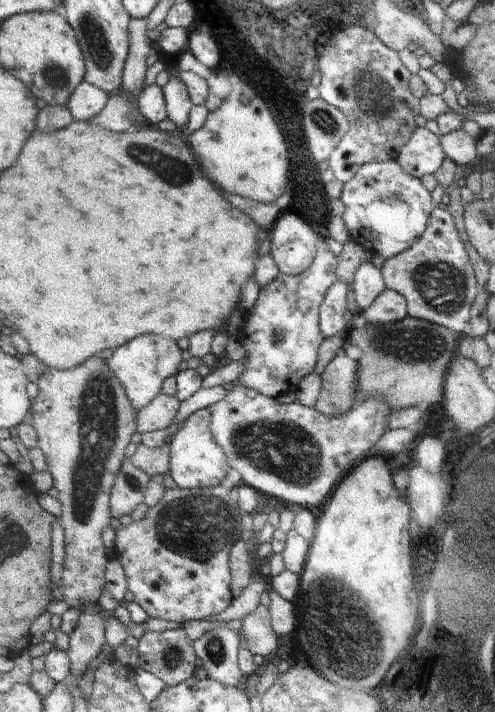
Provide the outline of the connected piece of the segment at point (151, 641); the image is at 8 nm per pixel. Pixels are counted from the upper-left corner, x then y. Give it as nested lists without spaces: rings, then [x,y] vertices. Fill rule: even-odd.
[[[182,627],[147,632],[139,640],[139,666],[155,674],[168,686],[176,686],[195,675],[197,653]]]

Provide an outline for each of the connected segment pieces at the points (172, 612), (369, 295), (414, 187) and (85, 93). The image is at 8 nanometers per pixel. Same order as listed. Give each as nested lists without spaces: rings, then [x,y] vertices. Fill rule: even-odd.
[[[225,484],[217,485],[215,487],[202,487],[199,489],[183,489],[177,486],[175,488],[164,488],[164,498],[156,506],[149,507],[145,516],[141,520],[135,520],[128,526],[122,526],[116,531],[114,555],[121,562],[121,565],[125,570],[128,579],[128,590],[133,594],[135,604],[142,610],[145,610],[148,617],[174,621],[175,623],[183,625],[184,622],[189,622],[189,620],[211,618],[211,616],[215,616],[215,614],[219,614],[219,612],[225,612],[225,610],[231,606],[234,594],[232,592],[230,555],[235,544],[238,544],[241,540],[245,540],[243,518],[249,514],[240,508],[239,502],[235,502],[233,496],[235,496],[233,490],[227,488]]]
[[[370,261],[359,266],[353,279],[351,290],[363,312],[367,311],[385,290],[388,290],[382,270],[373,266]]]
[[[395,160],[365,164],[347,184],[343,184],[339,198],[344,205],[342,220],[349,230],[352,241],[366,250],[379,253],[385,260],[406,252],[415,240],[423,237],[429,227],[432,211],[436,208],[432,193],[423,186],[421,179],[407,174]]]
[[[84,81],[68,103],[74,121],[89,121],[98,116],[108,104],[110,96]]]

